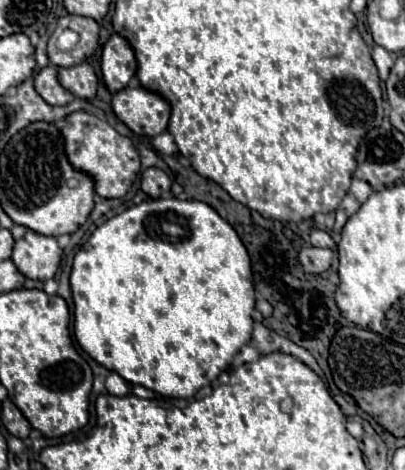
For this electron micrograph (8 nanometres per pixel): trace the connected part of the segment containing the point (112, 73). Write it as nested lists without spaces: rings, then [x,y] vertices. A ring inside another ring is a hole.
[[[113,34],[103,46],[101,54],[101,76],[109,92],[123,90],[129,80],[135,76],[137,62],[127,40],[119,34]]]

